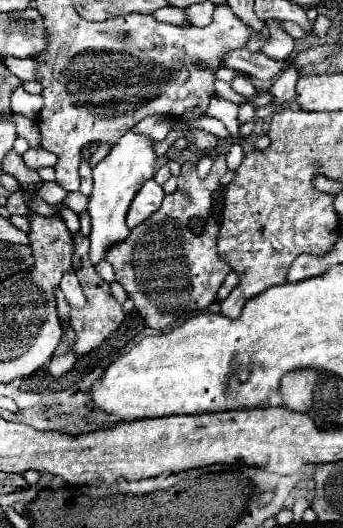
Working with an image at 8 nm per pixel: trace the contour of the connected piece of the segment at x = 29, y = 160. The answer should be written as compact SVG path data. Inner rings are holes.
M30 148L22 157L25 165L32 170L38 170L41 167L54 167L58 162L58 157L55 154L43 148Z

